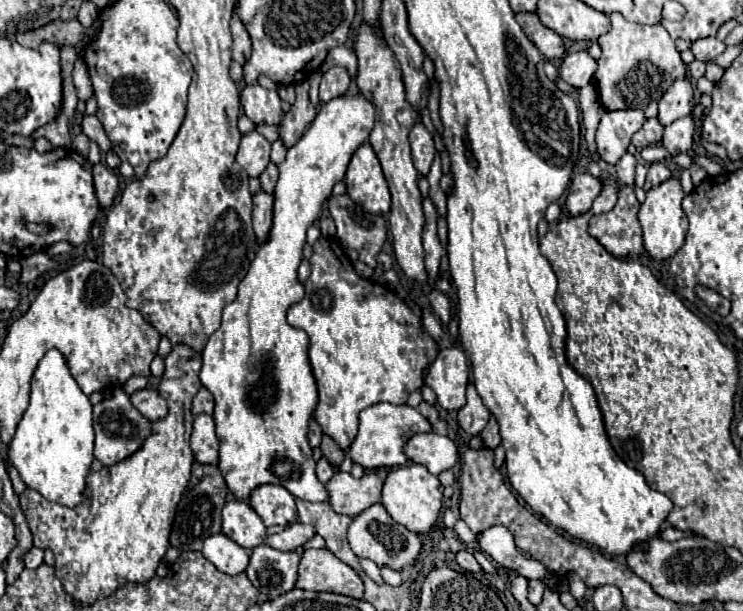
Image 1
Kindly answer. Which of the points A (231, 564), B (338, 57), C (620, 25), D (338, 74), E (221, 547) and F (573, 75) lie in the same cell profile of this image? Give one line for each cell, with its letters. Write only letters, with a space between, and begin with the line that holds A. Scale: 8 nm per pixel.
A E
B
C
D
F

